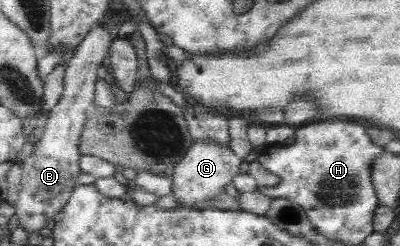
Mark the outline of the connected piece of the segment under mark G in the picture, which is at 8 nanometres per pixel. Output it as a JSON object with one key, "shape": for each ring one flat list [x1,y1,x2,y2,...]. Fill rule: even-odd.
{"shape":[[193,142,172,171,169,195,175,208,209,209,212,199,225,192,227,185,240,172,241,162,242,159,233,154,230,146,221,146,217,142]]}

